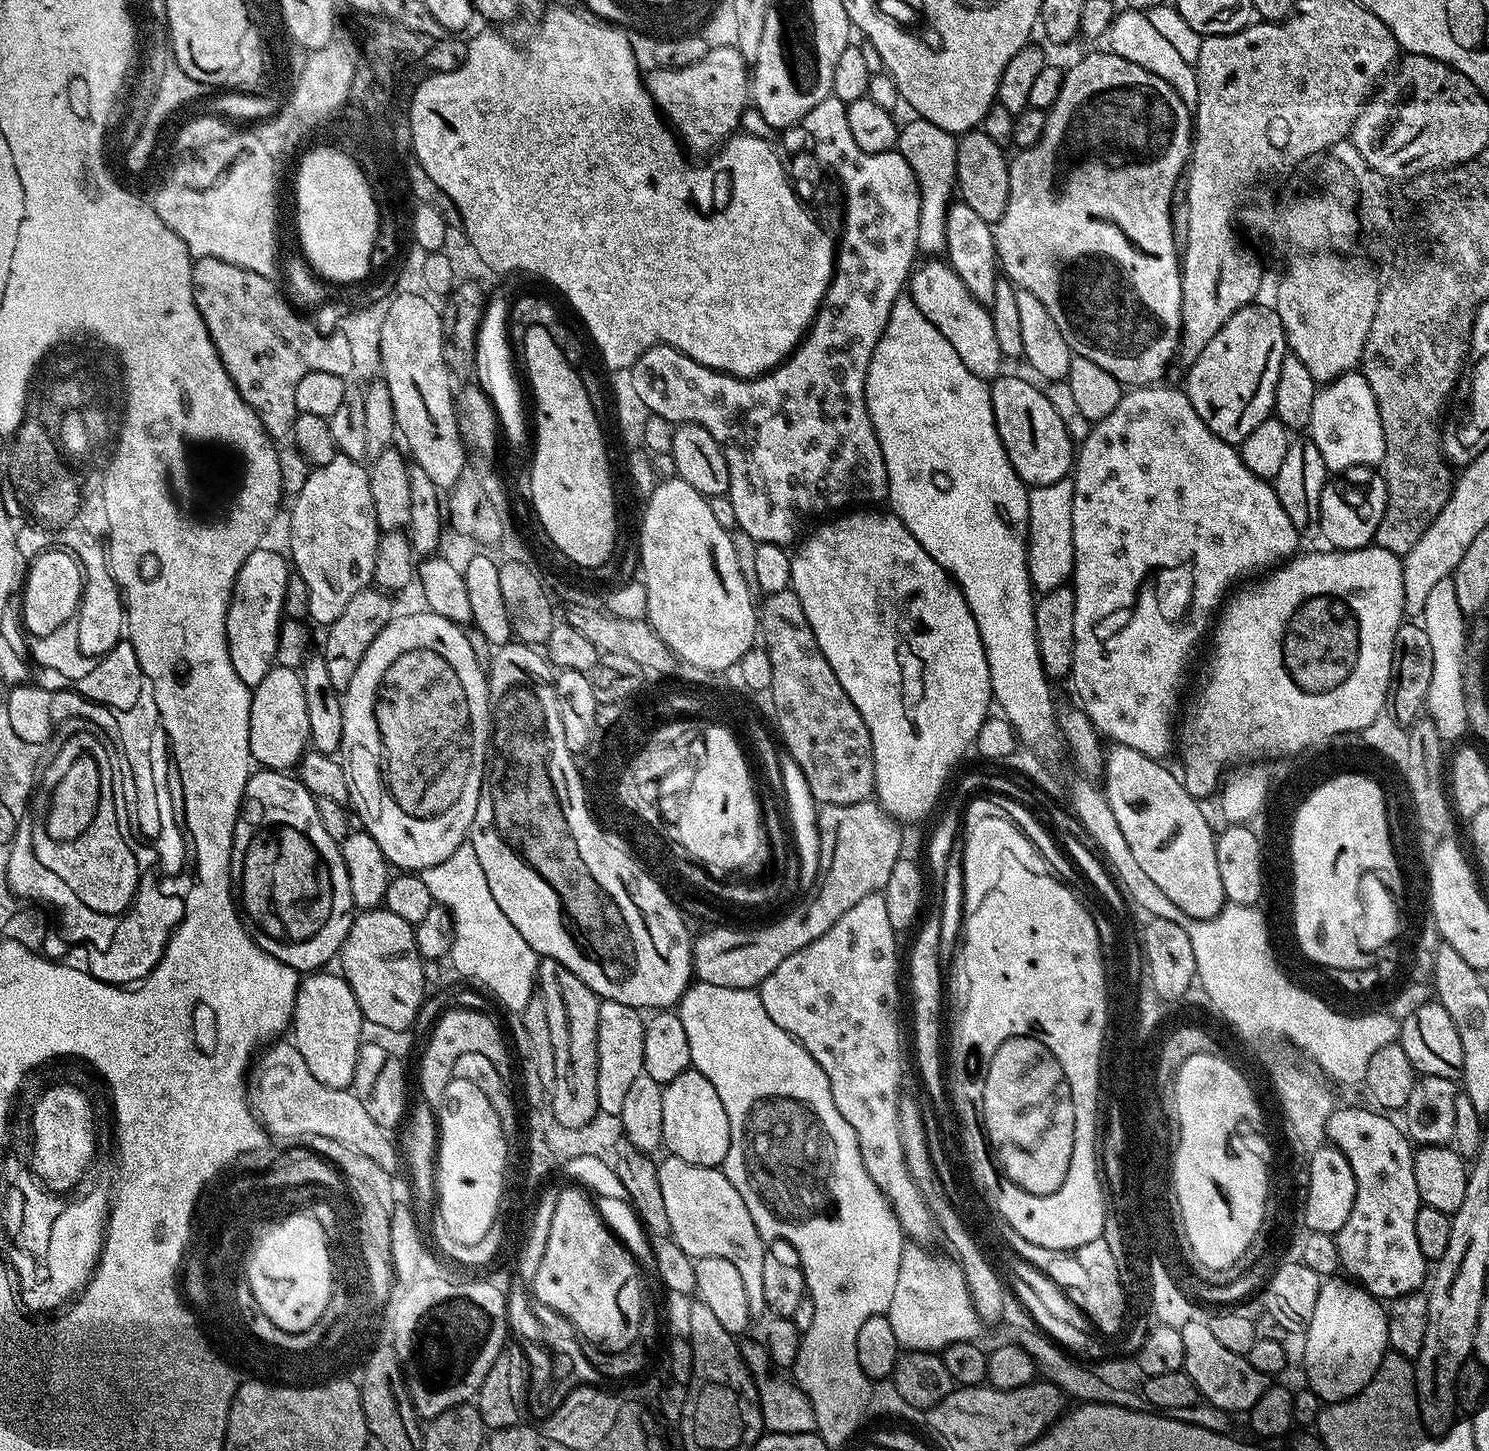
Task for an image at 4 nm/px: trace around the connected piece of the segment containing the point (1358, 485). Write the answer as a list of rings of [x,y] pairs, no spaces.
[[[1356,474],[1353,480],[1348,478],[1332,478],[1322,490],[1320,503],[1319,535],[1329,540],[1336,550],[1350,548],[1367,548],[1375,541],[1378,522],[1382,522],[1382,514],[1386,510],[1388,491],[1383,475]]]

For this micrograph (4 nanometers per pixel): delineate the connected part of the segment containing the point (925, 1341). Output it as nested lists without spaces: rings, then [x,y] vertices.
[[[915,1242],[905,1247],[898,1266],[894,1298],[886,1313],[901,1349],[914,1352],[936,1352],[954,1342],[976,1340],[982,1329],[982,1321],[972,1305],[966,1278],[957,1261],[935,1256],[928,1250]]]

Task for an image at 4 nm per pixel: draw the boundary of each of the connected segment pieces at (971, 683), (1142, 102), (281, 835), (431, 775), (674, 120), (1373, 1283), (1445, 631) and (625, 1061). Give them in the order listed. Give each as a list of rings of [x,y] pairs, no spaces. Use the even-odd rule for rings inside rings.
[[[852,510],[847,514],[837,515],[829,519],[829,524],[821,523],[816,533],[799,545],[800,553],[792,556],[791,591],[795,592],[802,610],[806,614],[806,622],[810,622],[810,630],[814,630],[814,638],[834,674],[838,674],[838,682],[842,682],[842,690],[850,694],[850,702],[858,706],[858,714],[866,722],[866,730],[870,730],[870,742],[874,754],[874,774],[876,786],[875,799],[884,813],[897,822],[904,820],[920,820],[936,804],[952,767],[967,754],[976,743],[976,735],[982,728],[985,719],[990,716],[988,707],[993,707],[992,683],[990,682],[990,666],[986,658],[986,650],[982,646],[982,638],[978,634],[978,626],[974,622],[974,614],[964,601],[955,580],[945,572],[944,567],[910,534],[910,530],[891,511]]]
[[[1111,50],[1105,52],[1092,52],[1081,55],[1077,65],[1072,69],[1065,71],[1064,82],[1062,90],[1058,94],[1058,98],[1054,102],[1052,108],[1047,109],[1046,119],[1044,121],[1044,132],[1040,136],[1040,140],[1036,145],[1029,148],[1017,151],[1016,157],[1012,156],[1009,168],[1010,192],[1009,201],[1006,204],[1005,213],[1002,214],[999,221],[994,224],[994,242],[996,243],[996,258],[998,261],[998,268],[1007,279],[1011,280],[1013,285],[1019,291],[1029,292],[1034,294],[1034,298],[1038,298],[1038,302],[1042,302],[1042,306],[1046,306],[1050,318],[1054,318],[1054,323],[1058,326],[1058,330],[1062,330],[1062,338],[1066,338],[1066,342],[1070,346],[1073,354],[1081,356],[1082,358],[1090,358],[1090,362],[1095,362],[1097,366],[1102,366],[1102,370],[1114,374],[1114,378],[1121,386],[1152,386],[1164,376],[1164,371],[1168,368],[1168,363],[1171,360],[1175,361],[1178,356],[1178,349],[1181,346],[1181,328],[1183,326],[1182,320],[1182,276],[1181,276],[1181,261],[1182,256],[1178,251],[1178,245],[1175,240],[1175,231],[1172,228],[1172,216],[1174,209],[1174,201],[1172,199],[1176,196],[1176,183],[1181,183],[1182,177],[1185,175],[1186,169],[1189,166],[1190,157],[1192,154],[1192,142],[1194,139],[1194,116],[1190,111],[1188,105],[1184,104],[1182,98],[1175,92],[1174,86],[1160,78],[1158,74],[1151,73],[1150,70],[1143,69],[1142,66],[1135,65],[1134,62],[1127,61],[1126,58],[1117,56]]]
[[[256,770],[251,773],[246,782],[244,800],[240,803],[240,813],[234,826],[234,842],[232,843],[232,882],[234,885],[234,900],[242,913],[245,928],[252,936],[252,940],[266,954],[281,960],[286,966],[295,968],[301,974],[311,974],[337,959],[340,947],[346,942],[346,934],[350,930],[354,919],[354,905],[350,894],[350,878],[346,874],[346,862],[342,862],[340,845],[326,829],[322,827],[322,821],[318,818],[318,806],[316,797],[295,775],[284,770]]]
[[[428,611],[428,612],[426,612],[426,613],[422,613],[422,614],[413,614],[413,615],[411,615],[411,616],[410,616],[410,617],[395,617],[395,618],[393,618],[393,620],[392,620],[392,621],[391,621],[391,622],[390,622],[390,623],[389,623],[389,624],[387,624],[387,626],[386,626],[386,627],[385,627],[385,628],[384,628],[384,629],[383,629],[383,630],[382,630],[382,634],[378,634],[378,638],[374,638],[374,642],[370,642],[370,650],[366,650],[366,654],[365,654],[365,655],[364,655],[364,657],[363,657],[363,658],[362,658],[362,662],[358,662],[358,670],[354,670],[354,678],[353,678],[353,679],[352,679],[352,681],[351,681],[351,682],[350,682],[350,686],[349,686],[349,687],[348,687],[348,688],[347,688],[347,690],[345,690],[345,692],[344,692],[344,693],[342,693],[342,699],[343,699],[343,702],[344,702],[344,709],[343,709],[343,710],[342,710],[342,742],[341,742],[341,743],[340,743],[340,751],[339,751],[339,755],[340,755],[340,756],[341,756],[341,757],[342,757],[342,763],[343,763],[343,765],[344,765],[344,773],[345,773],[345,774],[346,774],[346,778],[347,778],[347,779],[348,779],[348,799],[349,799],[349,801],[350,801],[350,804],[351,804],[351,807],[352,807],[352,808],[353,808],[353,809],[354,809],[354,812],[355,812],[355,808],[354,808],[354,807],[356,807],[356,812],[357,812],[357,814],[358,814],[358,815],[360,815],[360,820],[361,820],[361,822],[362,822],[362,823],[364,823],[364,824],[361,824],[361,825],[362,825],[362,828],[363,828],[363,831],[366,831],[366,832],[368,832],[368,833],[370,833],[370,835],[372,835],[372,837],[373,837],[373,838],[374,838],[374,842],[378,842],[378,846],[382,846],[382,854],[383,854],[383,855],[384,855],[384,856],[385,856],[385,858],[387,858],[387,860],[388,860],[388,863],[389,863],[389,865],[392,865],[392,866],[395,866],[395,867],[396,867],[396,864],[397,864],[397,866],[398,866],[398,867],[400,867],[400,868],[397,868],[397,869],[400,869],[400,870],[423,870],[423,869],[425,869],[425,868],[429,868],[429,867],[430,867],[430,866],[434,866],[434,865],[435,865],[435,864],[440,864],[440,863],[442,863],[442,861],[443,861],[443,860],[445,860],[445,859],[446,859],[446,858],[450,858],[450,854],[454,854],[454,850],[455,850],[455,849],[456,849],[456,848],[457,848],[457,846],[458,846],[458,845],[460,845],[460,844],[463,844],[463,843],[465,843],[465,840],[466,840],[466,837],[467,837],[467,836],[468,836],[468,835],[469,835],[469,832],[470,832],[470,829],[471,829],[471,826],[472,826],[472,823],[473,823],[473,822],[474,822],[474,810],[478,810],[478,794],[479,794],[479,793],[480,793],[480,787],[481,787],[481,786],[482,786],[482,782],[483,782],[483,781],[484,781],[484,766],[485,766],[485,763],[486,763],[486,757],[487,757],[487,755],[488,755],[488,745],[489,745],[489,743],[490,743],[490,709],[489,709],[489,706],[488,706],[488,681],[487,681],[487,679],[486,679],[486,672],[485,672],[485,669],[484,669],[484,668],[483,668],[483,667],[482,667],[482,666],[481,666],[481,664],[480,664],[480,663],[479,663],[479,662],[478,662],[478,658],[477,658],[477,657],[476,657],[476,655],[475,655],[475,654],[474,654],[474,650],[473,650],[473,649],[472,649],[472,647],[471,647],[471,646],[470,646],[470,642],[469,642],[469,641],[468,641],[468,639],[466,639],[466,638],[465,638],[465,636],[464,636],[464,628],[463,628],[463,627],[461,627],[461,625],[459,625],[459,624],[451,624],[451,623],[450,623],[450,621],[449,621],[449,620],[447,620],[447,619],[446,619],[446,618],[442,618],[442,617],[441,617],[441,616],[439,616],[439,615],[438,615],[438,614],[434,614],[434,613],[433,613],[433,612],[430,612],[430,611]]]
[[[709,47],[702,62],[685,68],[657,67],[647,73],[646,83],[656,107],[683,137],[683,147],[689,153],[711,154],[740,127],[742,112],[750,100],[750,64],[737,47]]]
[[[1380,1110],[1372,1111],[1376,1112],[1369,1116],[1363,1116],[1360,1112],[1334,1111],[1324,1126],[1324,1134],[1327,1143],[1334,1145],[1346,1156],[1356,1183],[1354,1208],[1350,1210],[1350,1218],[1346,1218],[1346,1226],[1342,1226],[1342,1230],[1335,1235],[1341,1269],[1377,1300],[1391,1302],[1423,1289],[1426,1284],[1426,1261],[1422,1250],[1418,1250],[1418,1234],[1414,1234],[1414,1222],[1422,1205],[1418,1186],[1414,1186],[1414,1148],[1405,1129],[1388,1117],[1391,1115]]]
[[[1451,576],[1442,578],[1430,589],[1426,597],[1422,623],[1430,634],[1430,646],[1434,664],[1430,674],[1430,690],[1426,701],[1426,716],[1437,727],[1444,742],[1456,740],[1469,731],[1467,724],[1466,696],[1463,694],[1464,643],[1467,641],[1466,614],[1458,606],[1458,594],[1454,594]]]
[[[601,1000],[598,1010],[598,1066],[596,1067],[596,1089],[600,1112],[610,1116],[619,1116],[626,1102],[626,1094],[634,1078],[644,1070],[642,1048],[644,1046],[645,1017],[637,1009],[622,1002]],[[641,1016],[641,1017],[640,1017]]]

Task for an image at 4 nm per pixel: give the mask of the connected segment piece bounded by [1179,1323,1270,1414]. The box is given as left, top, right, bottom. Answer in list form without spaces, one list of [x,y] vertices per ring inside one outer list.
[[[1187,1323],[1179,1328],[1182,1334],[1182,1350],[1184,1351],[1183,1371],[1198,1386],[1201,1397],[1209,1400],[1216,1408],[1224,1412],[1247,1413],[1249,1408],[1262,1398],[1262,1394],[1270,1387],[1269,1377],[1262,1375],[1254,1366],[1250,1366],[1247,1356],[1234,1354],[1234,1350],[1226,1350],[1226,1346],[1218,1346],[1214,1334],[1210,1334],[1208,1326],[1201,1323]]]

